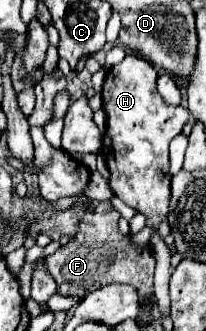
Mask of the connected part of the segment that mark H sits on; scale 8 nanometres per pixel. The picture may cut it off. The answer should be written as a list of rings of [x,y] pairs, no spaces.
[[[127,55],[121,63],[107,71],[101,97],[107,115],[107,131],[103,135],[101,153],[111,173],[109,187],[123,203],[147,217],[145,229],[133,235],[133,243],[145,245],[169,213],[169,143],[181,133],[189,119],[189,111],[163,101],[157,91],[155,67],[137,55]]]

